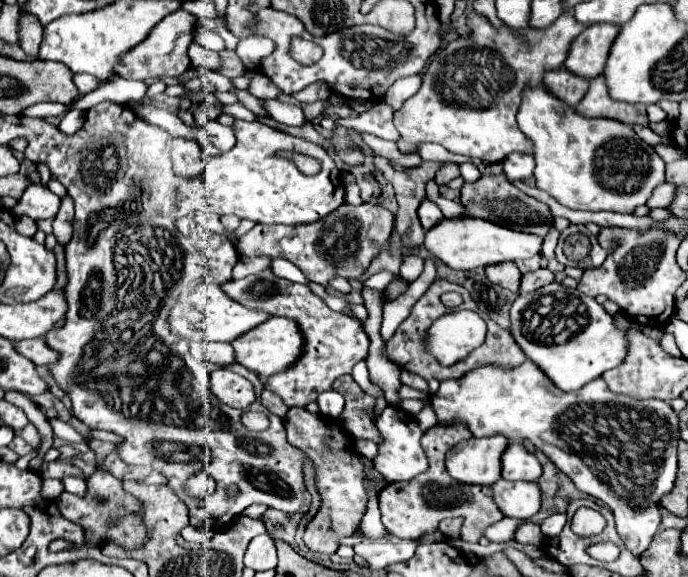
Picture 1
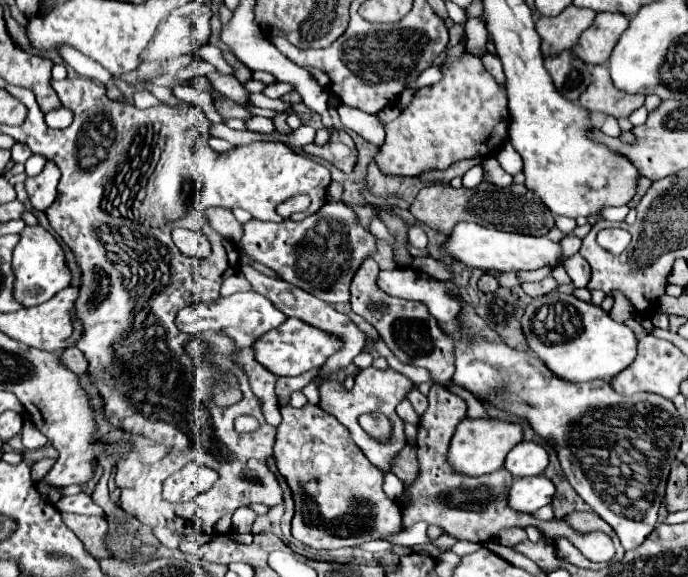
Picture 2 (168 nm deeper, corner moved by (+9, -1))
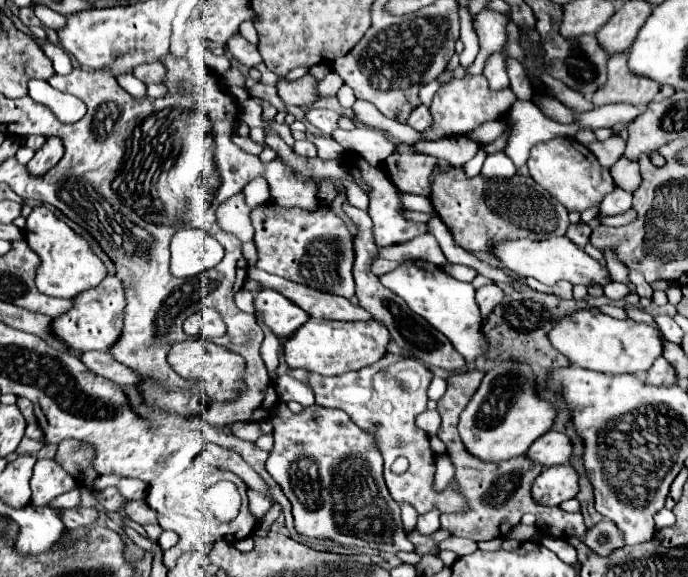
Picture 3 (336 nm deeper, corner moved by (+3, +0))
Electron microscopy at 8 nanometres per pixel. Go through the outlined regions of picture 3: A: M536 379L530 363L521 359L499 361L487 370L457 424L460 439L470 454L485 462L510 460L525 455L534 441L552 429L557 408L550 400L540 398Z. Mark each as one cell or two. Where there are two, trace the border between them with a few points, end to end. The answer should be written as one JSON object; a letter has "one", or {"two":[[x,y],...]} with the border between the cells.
{"A":"one"}

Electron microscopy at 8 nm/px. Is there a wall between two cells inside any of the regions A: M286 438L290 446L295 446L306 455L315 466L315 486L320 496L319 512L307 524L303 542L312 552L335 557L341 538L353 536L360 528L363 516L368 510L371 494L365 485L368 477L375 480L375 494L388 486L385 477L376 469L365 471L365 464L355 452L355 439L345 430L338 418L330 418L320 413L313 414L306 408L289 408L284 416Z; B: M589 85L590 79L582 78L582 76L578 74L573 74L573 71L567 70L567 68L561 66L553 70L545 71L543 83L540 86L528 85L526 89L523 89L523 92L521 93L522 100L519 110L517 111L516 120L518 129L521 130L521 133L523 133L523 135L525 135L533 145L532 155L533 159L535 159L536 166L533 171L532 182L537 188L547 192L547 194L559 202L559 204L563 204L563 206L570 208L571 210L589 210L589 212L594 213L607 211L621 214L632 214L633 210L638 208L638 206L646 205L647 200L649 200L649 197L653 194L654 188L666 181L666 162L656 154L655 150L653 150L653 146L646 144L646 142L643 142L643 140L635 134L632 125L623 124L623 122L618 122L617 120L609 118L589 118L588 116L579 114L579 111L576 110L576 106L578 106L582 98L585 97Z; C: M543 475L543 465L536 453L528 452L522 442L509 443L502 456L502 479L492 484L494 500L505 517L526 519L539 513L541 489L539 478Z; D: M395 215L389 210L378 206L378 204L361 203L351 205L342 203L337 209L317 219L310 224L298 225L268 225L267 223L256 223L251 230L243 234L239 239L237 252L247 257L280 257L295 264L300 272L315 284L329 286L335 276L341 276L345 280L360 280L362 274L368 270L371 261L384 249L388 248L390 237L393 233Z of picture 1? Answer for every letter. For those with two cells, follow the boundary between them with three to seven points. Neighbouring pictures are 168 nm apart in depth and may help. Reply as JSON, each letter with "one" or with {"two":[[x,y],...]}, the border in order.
{"A":"one","B":{"two":[[544,82],[545,86],[553,94],[568,105],[575,107]]},"C":{"two":[[502,479],[520,480],[537,482]]},"D":"one"}

